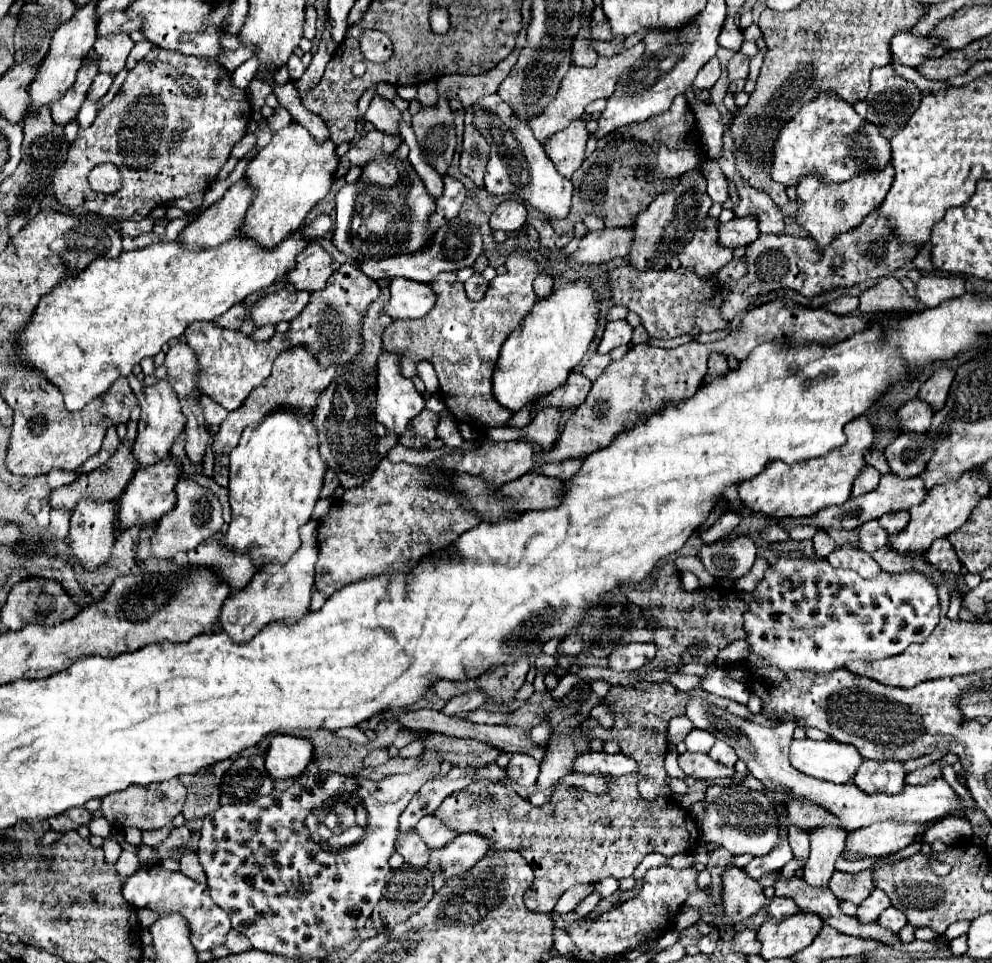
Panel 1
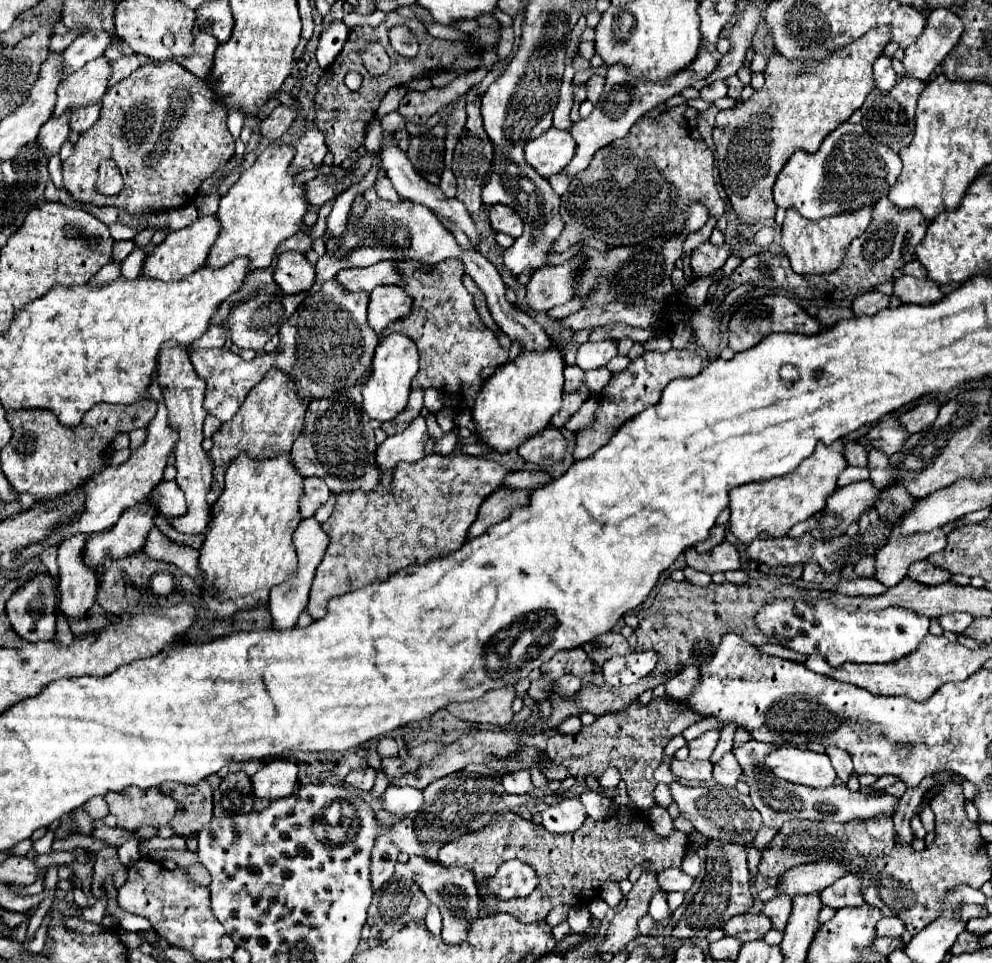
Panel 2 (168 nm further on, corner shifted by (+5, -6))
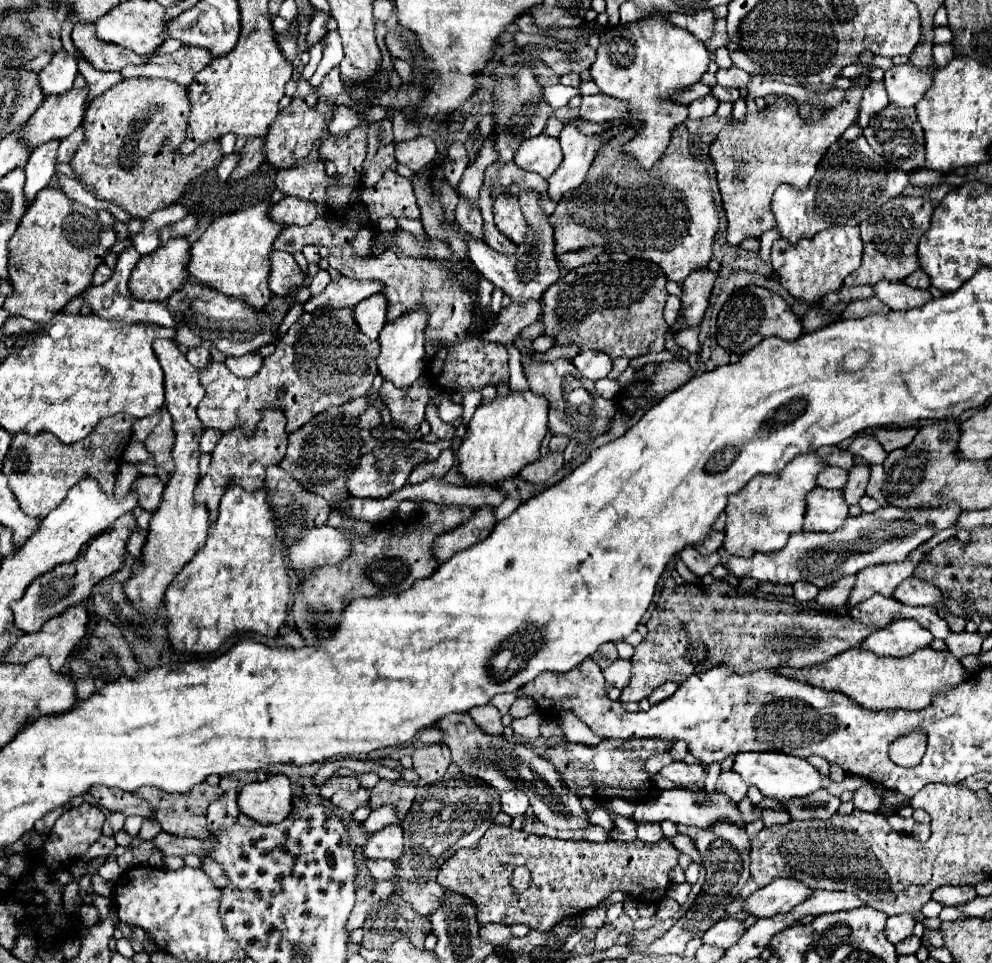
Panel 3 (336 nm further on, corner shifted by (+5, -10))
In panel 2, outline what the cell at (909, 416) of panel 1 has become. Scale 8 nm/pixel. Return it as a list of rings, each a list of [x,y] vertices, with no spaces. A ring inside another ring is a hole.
[[[885,418],[881,422],[875,424],[875,428],[869,432],[869,440],[875,448],[883,450],[885,454],[895,454],[899,452],[899,448],[903,448],[905,440],[909,438],[911,434],[905,432],[901,428],[901,422],[899,418]]]

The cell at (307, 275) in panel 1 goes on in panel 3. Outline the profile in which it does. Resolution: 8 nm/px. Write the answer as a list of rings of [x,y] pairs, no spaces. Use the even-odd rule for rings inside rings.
[[[283,250],[271,252],[271,272],[269,272],[269,288],[275,296],[287,296],[289,292],[297,290],[305,276],[293,256]]]

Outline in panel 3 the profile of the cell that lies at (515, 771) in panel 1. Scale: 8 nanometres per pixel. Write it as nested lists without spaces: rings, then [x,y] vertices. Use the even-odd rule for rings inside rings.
[[[509,790],[501,794],[501,812],[505,812],[507,816],[515,818],[515,816],[523,816],[529,808],[529,798],[525,796],[525,792],[521,790]]]

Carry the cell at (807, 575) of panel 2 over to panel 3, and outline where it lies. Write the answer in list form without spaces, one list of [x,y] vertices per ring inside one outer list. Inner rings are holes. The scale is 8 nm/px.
[[[797,582],[797,584],[793,584],[793,588],[795,588],[793,598],[795,598],[797,602],[809,602],[809,600],[813,600],[813,598],[817,596],[817,592],[819,592],[819,588],[815,588],[815,586],[809,584],[809,582]]]

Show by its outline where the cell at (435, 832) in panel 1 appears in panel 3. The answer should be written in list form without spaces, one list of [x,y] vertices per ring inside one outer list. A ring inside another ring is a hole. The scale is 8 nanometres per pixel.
[[[395,824],[385,826],[383,830],[369,836],[363,846],[365,858],[383,858],[383,860],[397,860],[403,854],[403,830]]]

